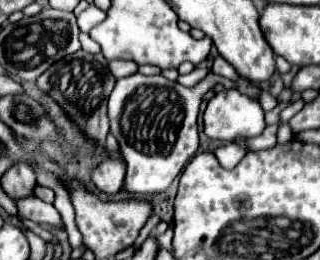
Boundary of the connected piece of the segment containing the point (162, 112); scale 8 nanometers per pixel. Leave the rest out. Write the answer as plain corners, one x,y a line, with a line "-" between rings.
139,72
117,80
109,96
109,120
111,134
119,140
121,156
127,162
125,190
129,194
153,196
165,192
195,156
199,148
197,114
201,96
217,82
225,80
209,74
193,88
185,88
179,82
169,82
165,76
143,76

